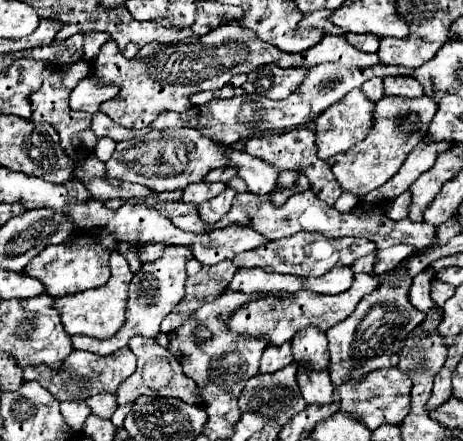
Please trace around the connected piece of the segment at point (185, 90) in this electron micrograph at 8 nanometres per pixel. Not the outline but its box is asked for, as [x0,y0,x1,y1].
[91,25,379,129]

